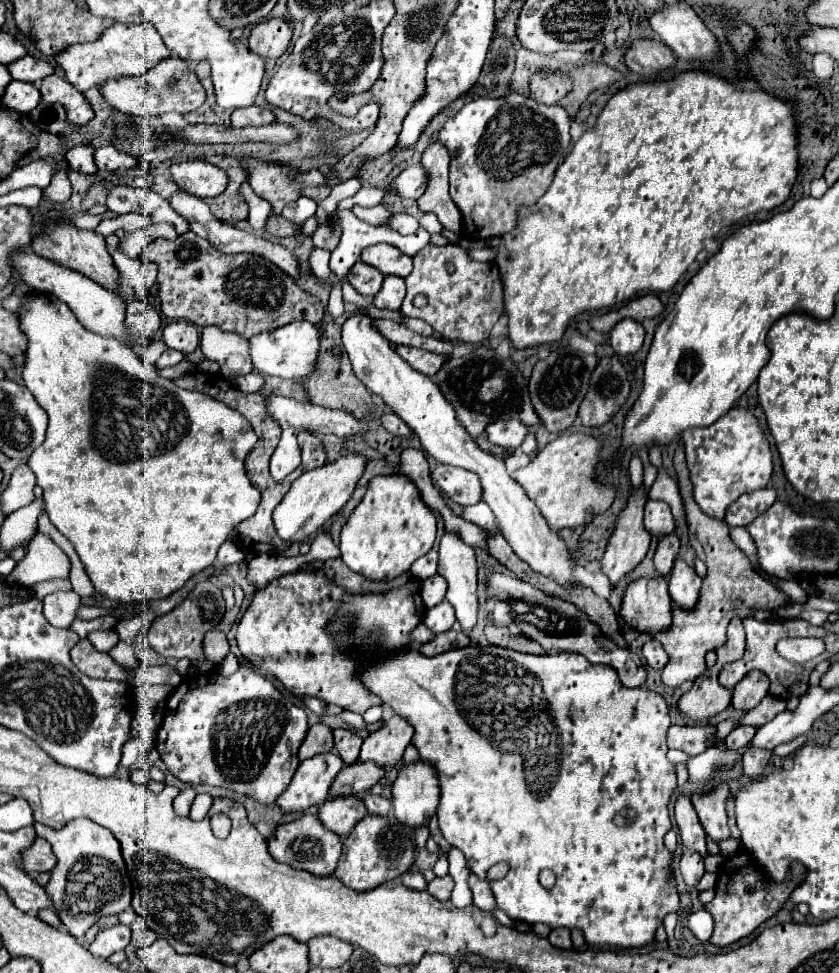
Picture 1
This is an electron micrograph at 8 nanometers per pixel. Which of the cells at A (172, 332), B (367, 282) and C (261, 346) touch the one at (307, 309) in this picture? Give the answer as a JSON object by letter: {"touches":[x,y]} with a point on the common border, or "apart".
{"A":{"touches":[187,321]},"B":"apart","C":{"touches":[285,324]}}

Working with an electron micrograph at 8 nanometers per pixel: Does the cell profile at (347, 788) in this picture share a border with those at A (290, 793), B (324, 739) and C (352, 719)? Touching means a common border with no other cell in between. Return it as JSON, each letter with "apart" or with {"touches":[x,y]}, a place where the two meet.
{"A":{"touches":[335,778]},"B":"apart","C":"apart"}

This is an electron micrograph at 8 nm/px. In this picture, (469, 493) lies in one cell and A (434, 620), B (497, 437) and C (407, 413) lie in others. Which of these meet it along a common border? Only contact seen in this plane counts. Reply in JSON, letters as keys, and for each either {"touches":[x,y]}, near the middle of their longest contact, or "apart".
{"A":"apart","B":"apart","C":{"touches":[469,471]}}

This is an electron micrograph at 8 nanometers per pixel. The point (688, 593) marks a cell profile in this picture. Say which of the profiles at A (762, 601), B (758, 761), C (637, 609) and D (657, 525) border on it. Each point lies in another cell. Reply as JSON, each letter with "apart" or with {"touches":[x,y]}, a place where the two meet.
{"A":{"touches":[697,602]},"B":"apart","C":{"touches":[669,593]},"D":"apart"}

